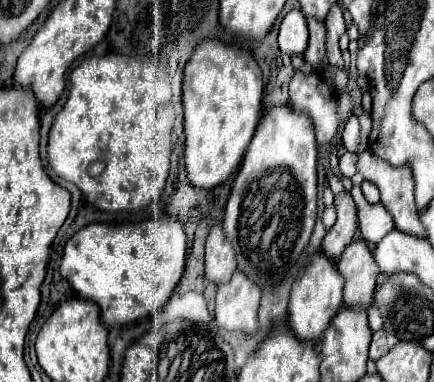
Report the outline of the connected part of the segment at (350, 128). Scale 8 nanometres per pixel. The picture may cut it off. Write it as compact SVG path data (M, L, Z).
M352 114L346 120L344 130L342 130L342 142L344 142L346 150L354 150L354 152L360 150L360 122L358 122L356 114Z

